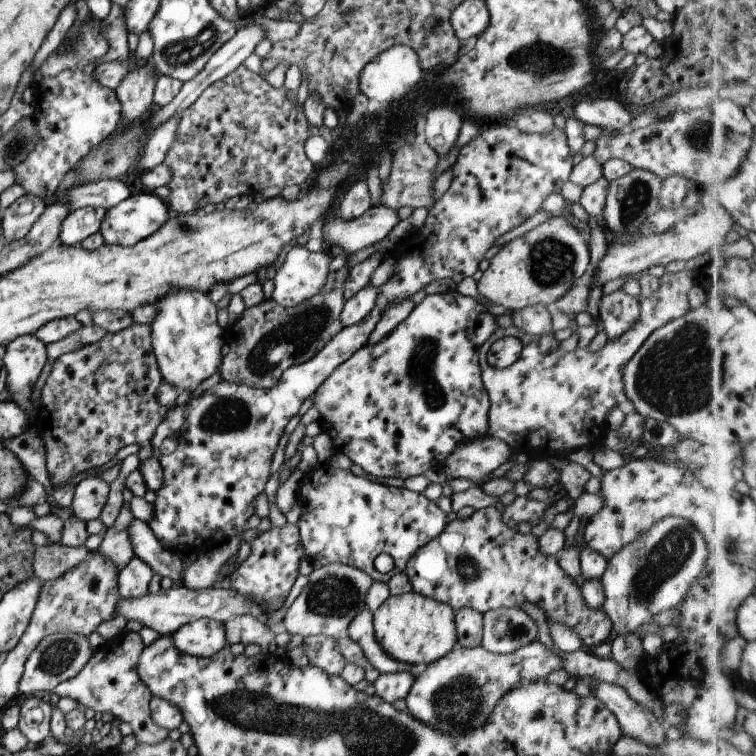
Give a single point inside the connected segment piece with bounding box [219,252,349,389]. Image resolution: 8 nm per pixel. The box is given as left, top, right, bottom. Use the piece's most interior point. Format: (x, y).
(268, 339)

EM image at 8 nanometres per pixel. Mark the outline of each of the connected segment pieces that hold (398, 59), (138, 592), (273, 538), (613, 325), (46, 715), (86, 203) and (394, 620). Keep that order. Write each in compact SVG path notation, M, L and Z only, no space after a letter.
M395 45L376 59L373 59L363 70L359 79L359 90L368 97L370 102L388 104L404 98L412 88L422 80L422 68L417 53L407 45Z
M134 556L127 566L117 572L119 596L124 599L137 599L149 592L149 585L155 573L139 557Z
M286 522L281 528L274 526L261 533L250 542L248 557L229 577L230 589L263 605L267 617L282 608L299 576L300 561L305 551L298 530L296 523Z
M619 289L606 294L599 302L599 320L608 339L619 338L640 317L639 300Z
M21 696L17 702L21 709L17 728L28 741L42 743L53 737L51 732L53 710L46 696Z
M101 179L73 187L67 193L67 198L71 212L83 207L108 210L127 200L132 194L133 188L125 179Z
M415 591L390 595L373 614L373 626L382 649L395 660L408 665L432 665L452 652L459 642L454 610L448 604Z

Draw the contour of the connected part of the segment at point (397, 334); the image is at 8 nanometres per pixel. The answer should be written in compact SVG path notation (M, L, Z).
M456 290L446 294L434 294L426 296L412 313L398 324L387 336L384 336L378 343L365 345L354 355L346 360L339 368L332 372L331 376L316 390L312 396L315 406L320 411L320 422L322 433L328 434L333 443L336 454L346 455L353 464L362 467L372 477L401 478L403 481L416 475L422 475L428 470L444 470L445 461L456 449L456 446L463 441L475 437L488 436L489 397L481 380L479 366L479 349L484 342L497 330L498 324L495 316L479 304L474 298L462 296Z

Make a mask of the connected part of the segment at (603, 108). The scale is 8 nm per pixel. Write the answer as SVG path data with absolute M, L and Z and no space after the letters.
M608 98L578 102L574 106L574 117L584 125L599 126L610 134L622 130L633 118L620 102Z

